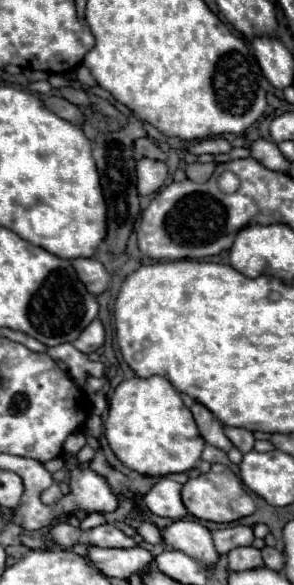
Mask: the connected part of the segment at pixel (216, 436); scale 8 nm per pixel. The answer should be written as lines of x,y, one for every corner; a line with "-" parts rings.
193,404
191,406
191,412
193,412
193,418
197,422
197,428
201,432
201,436
205,438
207,444
223,450
223,452
229,452
233,448
231,440
225,436
223,432
223,424
203,406
203,404

